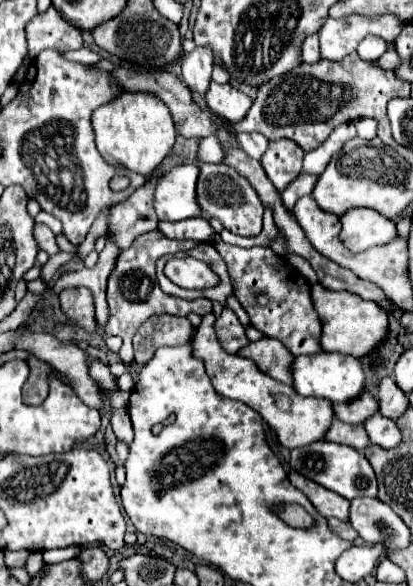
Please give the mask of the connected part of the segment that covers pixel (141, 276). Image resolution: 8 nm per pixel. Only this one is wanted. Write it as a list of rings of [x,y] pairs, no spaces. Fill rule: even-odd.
[[[150,231],[146,235],[140,235],[138,239],[134,239],[132,247],[128,251],[124,251],[118,259],[116,259],[116,267],[108,277],[108,323],[104,327],[104,335],[118,335],[124,339],[124,345],[120,349],[120,359],[122,363],[132,363],[132,337],[136,333],[136,329],[150,317],[150,315],[160,315],[160,313],[170,313],[170,315],[182,315],[186,317],[188,313],[198,313],[198,315],[206,315],[212,311],[212,303],[208,299],[198,299],[198,301],[184,301],[180,297],[172,297],[162,293],[162,289],[158,287],[156,281],[156,261],[162,255],[168,253],[178,253],[195,248],[201,242],[194,240],[172,241],[166,239],[160,231]]]

